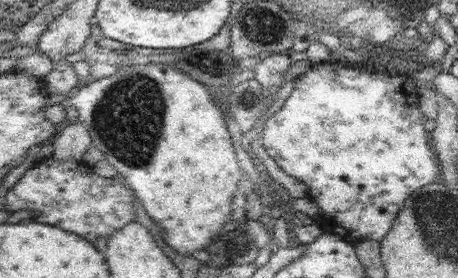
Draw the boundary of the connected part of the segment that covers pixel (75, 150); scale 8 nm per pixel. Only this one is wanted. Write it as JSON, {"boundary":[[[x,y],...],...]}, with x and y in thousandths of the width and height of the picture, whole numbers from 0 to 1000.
{"boundary":[[[170,428],[142,435],[135,471],[122,478],[114,511],[118,568],[181,579],[183,547],[197,529],[201,500],[179,428]]]}

